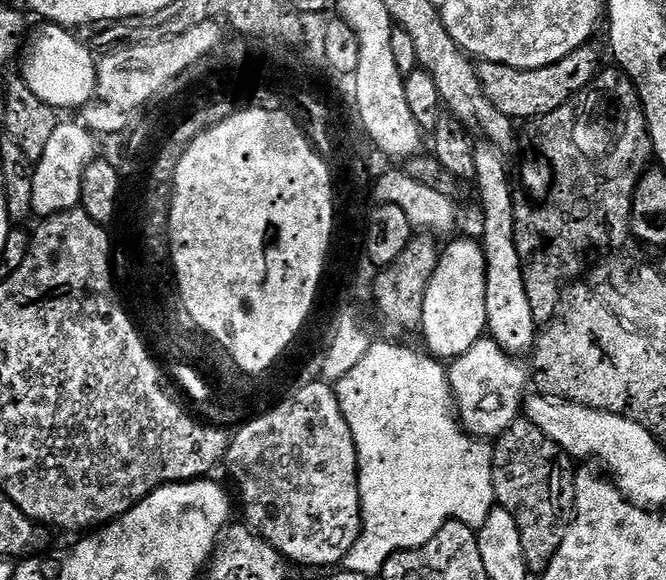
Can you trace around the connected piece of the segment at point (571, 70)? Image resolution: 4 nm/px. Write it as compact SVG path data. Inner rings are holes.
M589 42L578 50L566 54L558 62L541 68L515 68L502 66L498 62L479 61L475 65L478 82L490 98L490 102L514 122L529 122L540 116L550 114L563 103L585 91L601 71L600 56L596 53L595 43Z

